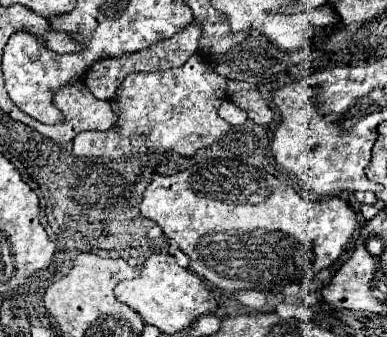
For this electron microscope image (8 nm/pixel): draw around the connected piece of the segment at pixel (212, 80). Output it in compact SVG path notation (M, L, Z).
M200 52L190 56L180 68L130 74L110 102L118 114L114 128L110 132L80 132L74 140L74 154L92 158L138 158L146 152L176 152L180 156L192 156L232 128L218 116L218 108L226 100L226 84L228 78L214 72Z

